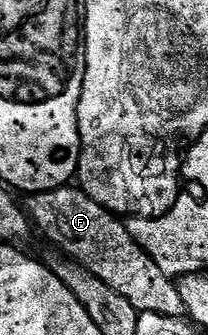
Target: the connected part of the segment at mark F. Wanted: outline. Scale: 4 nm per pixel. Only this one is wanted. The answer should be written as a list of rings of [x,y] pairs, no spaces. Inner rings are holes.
[[[70,184],[33,195],[29,202],[28,214],[37,233],[39,230],[48,241],[59,242],[73,261],[104,280],[108,288],[120,292],[139,314],[163,314],[173,318],[186,314],[177,281],[160,272],[156,260],[136,244],[129,225],[113,210],[105,210],[92,196]]]

